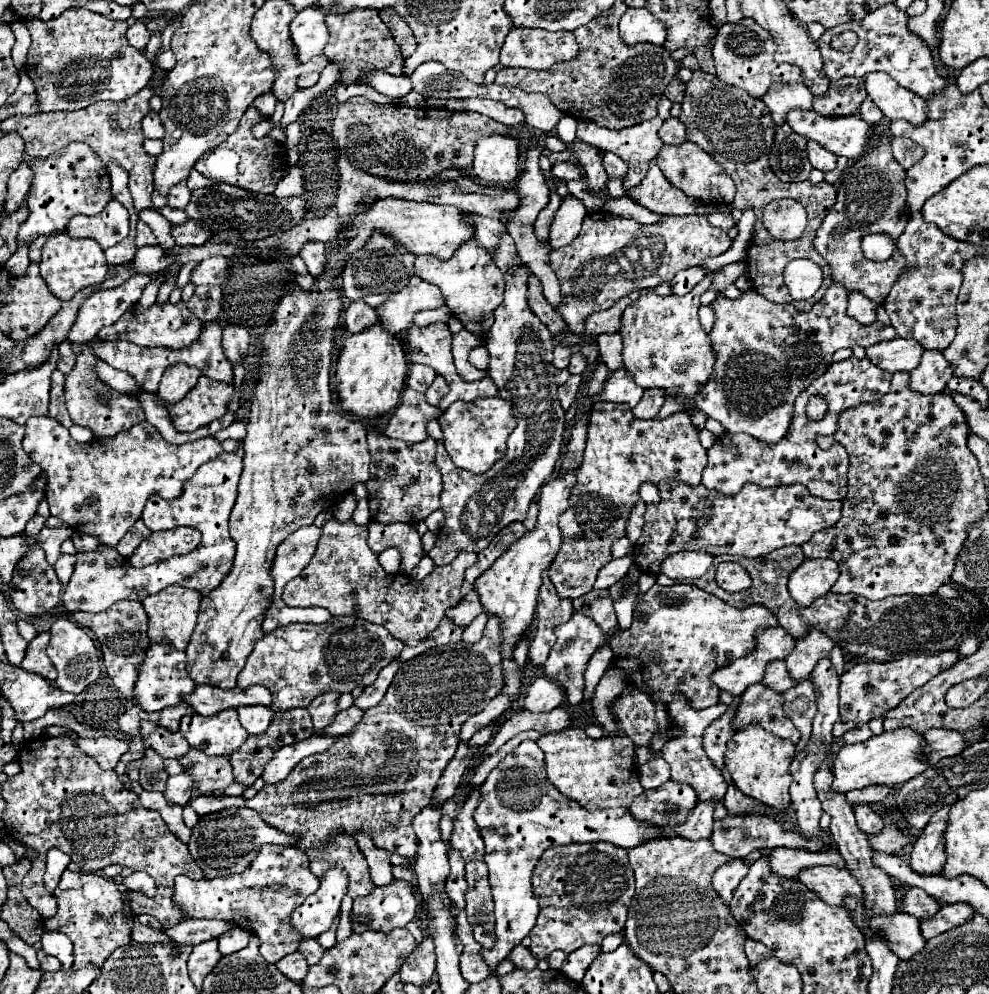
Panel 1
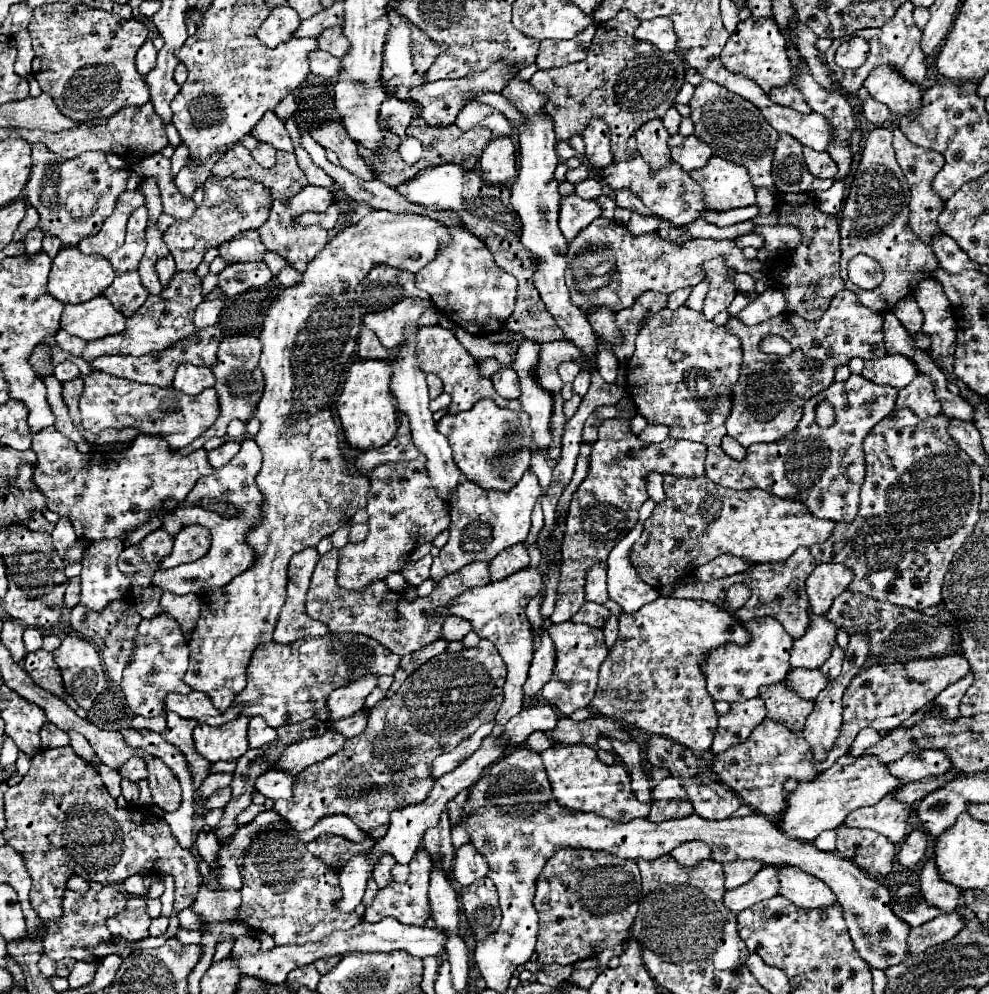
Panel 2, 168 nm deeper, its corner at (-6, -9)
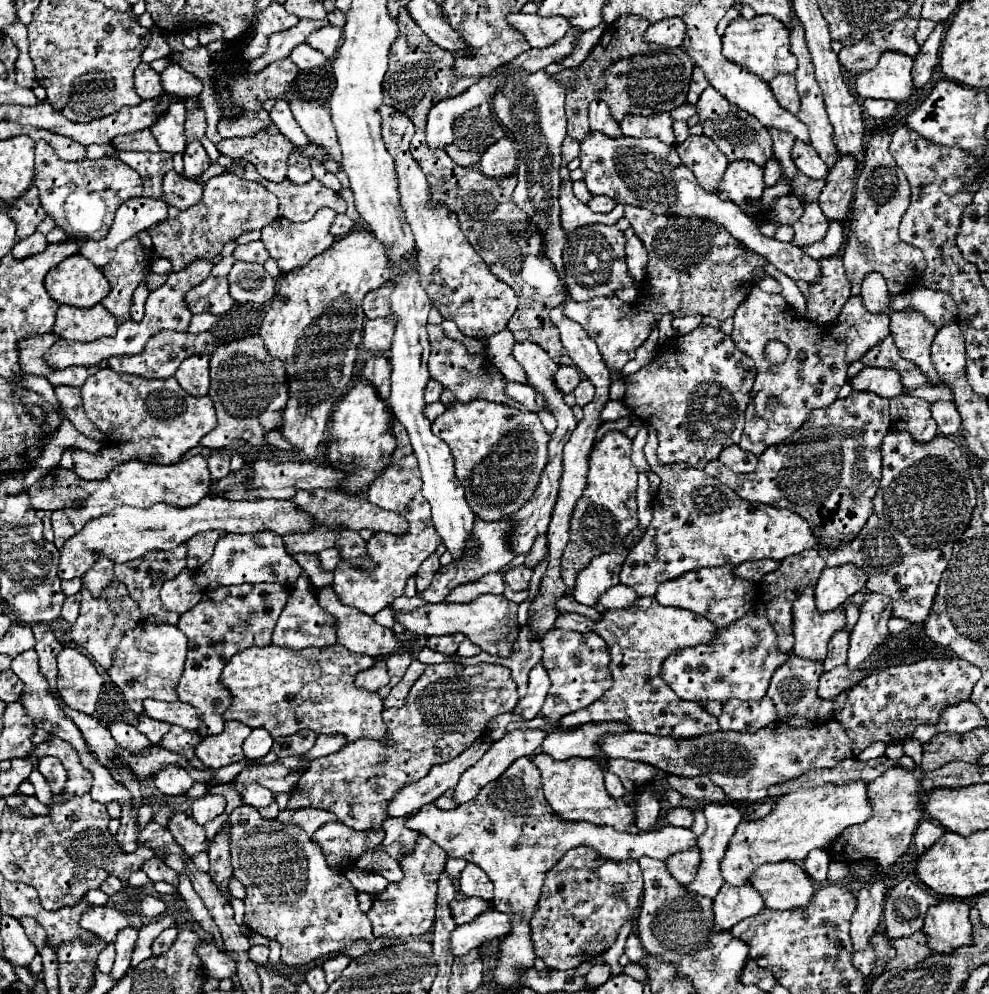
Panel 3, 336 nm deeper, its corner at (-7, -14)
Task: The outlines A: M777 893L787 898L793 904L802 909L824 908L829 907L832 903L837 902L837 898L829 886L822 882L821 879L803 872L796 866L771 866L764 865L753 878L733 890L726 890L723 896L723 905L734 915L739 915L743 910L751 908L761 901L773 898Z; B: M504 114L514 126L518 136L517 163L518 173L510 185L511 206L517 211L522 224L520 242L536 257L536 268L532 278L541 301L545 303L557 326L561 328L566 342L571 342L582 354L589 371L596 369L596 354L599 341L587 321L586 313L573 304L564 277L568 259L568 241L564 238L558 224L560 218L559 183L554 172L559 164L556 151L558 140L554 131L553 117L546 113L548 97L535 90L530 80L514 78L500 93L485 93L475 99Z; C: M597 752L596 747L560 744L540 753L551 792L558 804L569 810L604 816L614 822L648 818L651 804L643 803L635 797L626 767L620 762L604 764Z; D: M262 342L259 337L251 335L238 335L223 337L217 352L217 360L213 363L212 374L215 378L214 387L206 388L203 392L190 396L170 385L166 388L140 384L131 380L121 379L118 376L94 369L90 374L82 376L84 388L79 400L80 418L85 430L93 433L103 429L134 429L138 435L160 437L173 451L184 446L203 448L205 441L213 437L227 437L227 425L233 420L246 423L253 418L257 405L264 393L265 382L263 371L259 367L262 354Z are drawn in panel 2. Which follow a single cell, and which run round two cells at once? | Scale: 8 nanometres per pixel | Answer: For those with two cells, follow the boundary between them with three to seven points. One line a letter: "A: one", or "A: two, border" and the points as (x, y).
A: two, border (781, 867), (776, 873), (778, 892)
B: two, border (500, 92), (523, 117), (523, 120), (514, 127)
C: one
D: two, border (214, 387), (218, 400), (218, 415), (214, 422), (192, 443), (193, 445)

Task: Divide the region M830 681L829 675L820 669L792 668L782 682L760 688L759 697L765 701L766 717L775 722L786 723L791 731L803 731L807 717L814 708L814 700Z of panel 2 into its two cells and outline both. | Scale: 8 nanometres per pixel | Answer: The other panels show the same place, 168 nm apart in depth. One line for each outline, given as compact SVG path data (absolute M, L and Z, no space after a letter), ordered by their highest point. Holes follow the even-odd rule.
M792 668L786 676L786 681L801 698L814 701L831 680L829 675L820 669Z
M786 679L763 686L759 697L765 701L766 717L775 722L786 723L791 731L803 731L807 717L814 708L814 701L801 698Z

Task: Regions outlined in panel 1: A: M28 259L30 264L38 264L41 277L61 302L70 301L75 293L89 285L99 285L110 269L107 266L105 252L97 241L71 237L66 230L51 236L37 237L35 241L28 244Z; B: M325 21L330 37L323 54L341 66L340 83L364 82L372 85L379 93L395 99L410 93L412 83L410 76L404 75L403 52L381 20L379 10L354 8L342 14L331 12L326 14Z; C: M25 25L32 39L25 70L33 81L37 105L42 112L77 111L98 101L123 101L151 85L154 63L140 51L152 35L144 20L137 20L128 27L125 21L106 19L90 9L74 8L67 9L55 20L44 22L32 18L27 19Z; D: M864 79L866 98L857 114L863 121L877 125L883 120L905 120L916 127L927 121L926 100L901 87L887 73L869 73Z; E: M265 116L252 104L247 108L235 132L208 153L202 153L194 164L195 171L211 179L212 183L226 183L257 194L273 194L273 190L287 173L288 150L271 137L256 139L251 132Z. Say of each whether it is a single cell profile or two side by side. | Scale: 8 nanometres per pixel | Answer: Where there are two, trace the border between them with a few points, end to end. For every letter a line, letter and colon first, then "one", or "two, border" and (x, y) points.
A: two, border (48, 236), (41, 247), (38, 264)
B: two, border (403, 74), (394, 75), (384, 71), (375, 71), (363, 74), (358, 81)
C: two, border (128, 27), (125, 32), (126, 41), (139, 50)
D: two, border (866, 96), (881, 111), (885, 119)
E: one

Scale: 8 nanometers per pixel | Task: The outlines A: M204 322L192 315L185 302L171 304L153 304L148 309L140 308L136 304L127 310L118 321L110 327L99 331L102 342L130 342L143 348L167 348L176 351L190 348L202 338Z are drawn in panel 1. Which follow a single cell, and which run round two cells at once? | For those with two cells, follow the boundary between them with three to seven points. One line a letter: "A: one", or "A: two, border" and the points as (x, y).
A: one

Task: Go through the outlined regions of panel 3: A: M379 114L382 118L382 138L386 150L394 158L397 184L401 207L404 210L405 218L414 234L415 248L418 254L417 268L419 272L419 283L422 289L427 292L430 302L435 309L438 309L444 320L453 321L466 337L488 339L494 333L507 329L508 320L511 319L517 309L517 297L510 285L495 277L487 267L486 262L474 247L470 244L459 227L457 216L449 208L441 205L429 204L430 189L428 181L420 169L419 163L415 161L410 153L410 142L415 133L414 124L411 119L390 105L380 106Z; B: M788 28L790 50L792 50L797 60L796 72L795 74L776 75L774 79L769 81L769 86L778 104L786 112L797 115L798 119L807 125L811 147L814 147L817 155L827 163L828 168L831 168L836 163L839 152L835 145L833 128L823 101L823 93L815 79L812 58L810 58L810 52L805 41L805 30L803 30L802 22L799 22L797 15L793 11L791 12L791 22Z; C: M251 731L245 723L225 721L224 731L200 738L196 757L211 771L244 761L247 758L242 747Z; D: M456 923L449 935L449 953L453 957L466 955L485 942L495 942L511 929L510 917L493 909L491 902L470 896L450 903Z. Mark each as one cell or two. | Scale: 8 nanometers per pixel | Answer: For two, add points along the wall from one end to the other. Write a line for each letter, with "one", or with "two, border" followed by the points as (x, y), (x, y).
A: one
B: two, border (795, 74), (794, 84), (800, 101), (797, 114)
C: one
D: two, border (491, 906), (470, 922), (456, 926)

